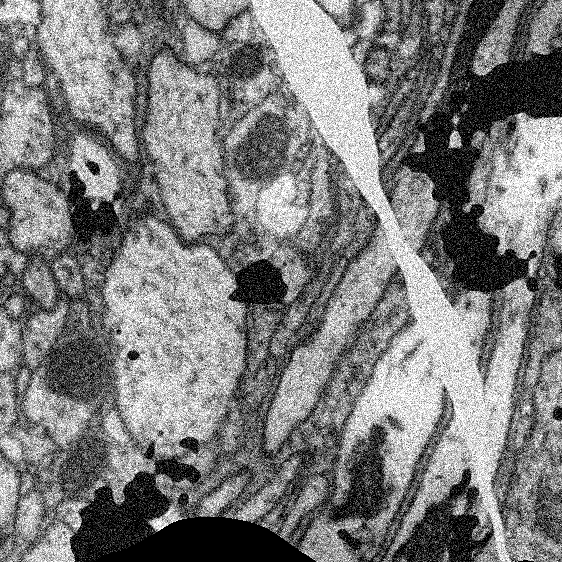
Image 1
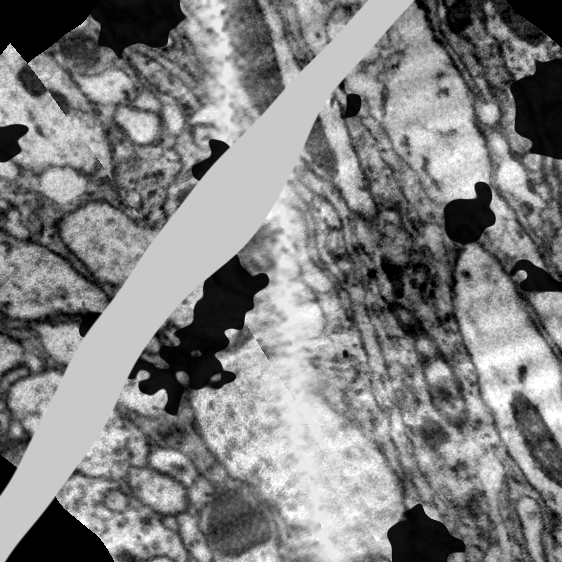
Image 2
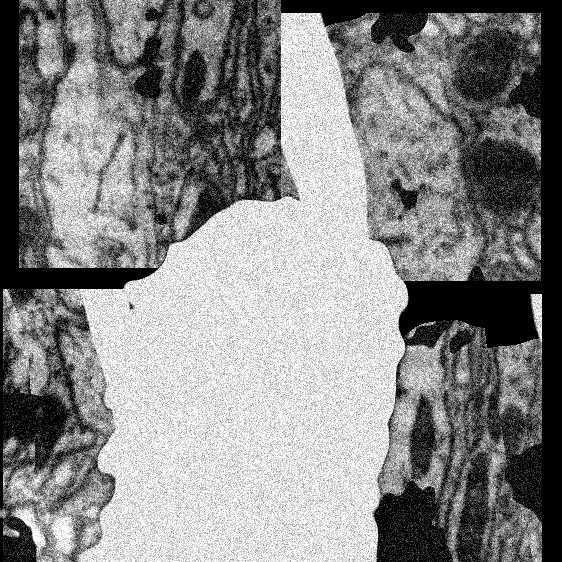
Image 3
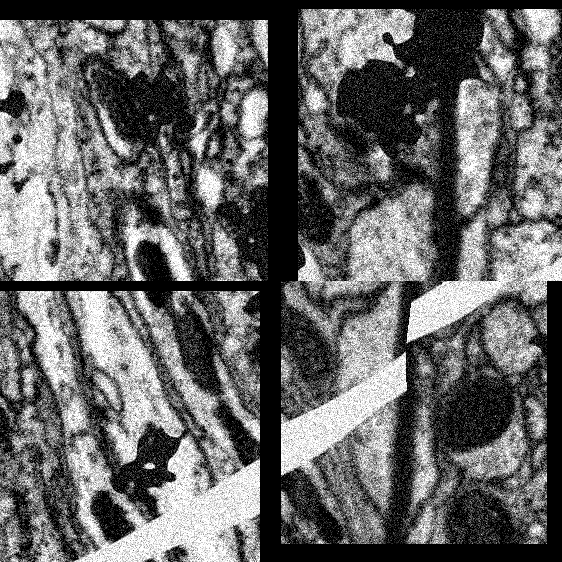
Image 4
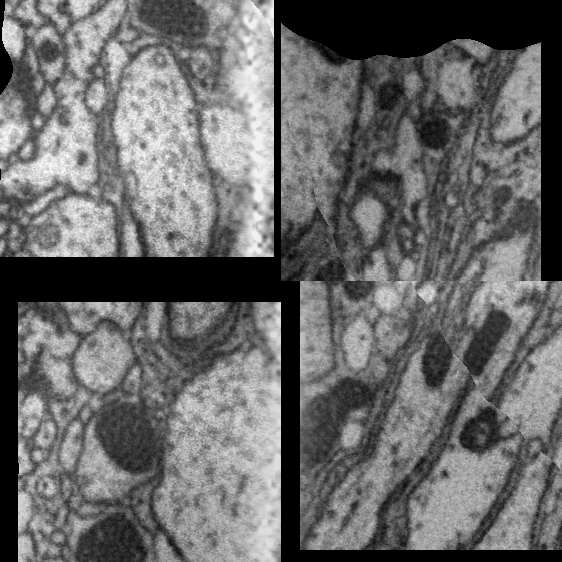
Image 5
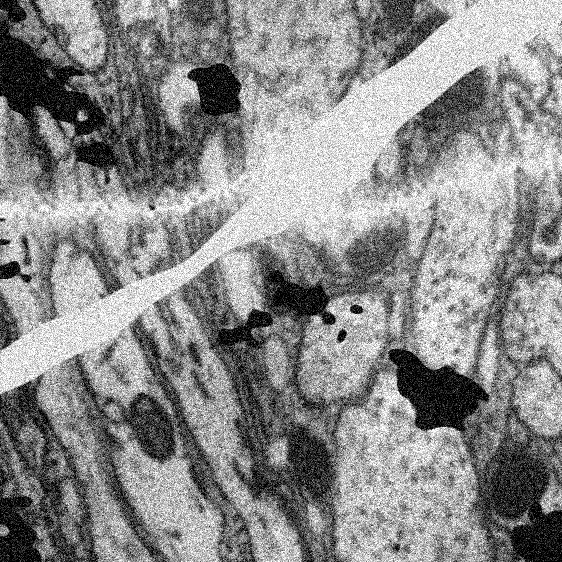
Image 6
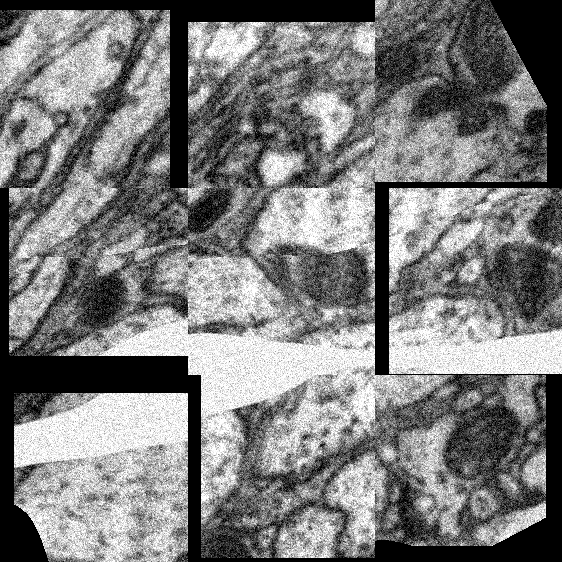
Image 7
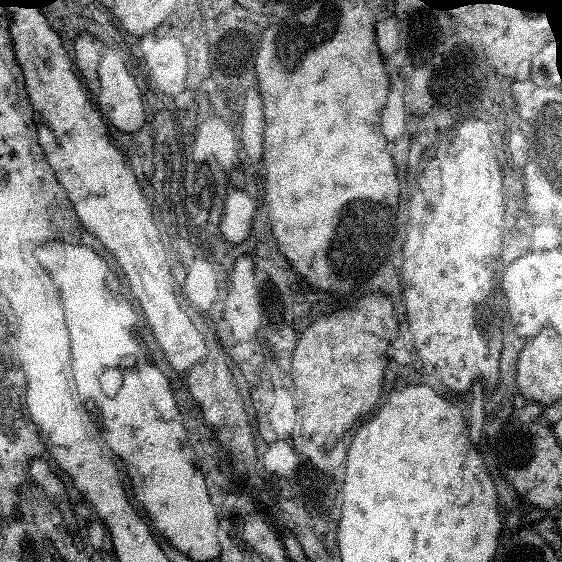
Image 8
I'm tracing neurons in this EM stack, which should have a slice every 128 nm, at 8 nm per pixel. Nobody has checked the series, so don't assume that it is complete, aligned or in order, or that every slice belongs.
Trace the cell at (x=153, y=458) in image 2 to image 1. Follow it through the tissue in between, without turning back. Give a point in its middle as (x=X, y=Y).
(x=66, y=272)

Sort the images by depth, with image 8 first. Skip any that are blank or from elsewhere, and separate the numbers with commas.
8, 7, 6, 5, 4, 3, 2, 1

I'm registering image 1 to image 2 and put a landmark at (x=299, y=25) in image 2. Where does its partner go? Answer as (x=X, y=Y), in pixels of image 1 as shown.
(x=536, y=16)

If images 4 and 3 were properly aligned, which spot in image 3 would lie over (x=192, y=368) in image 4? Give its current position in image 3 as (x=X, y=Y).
(x=460, y=552)

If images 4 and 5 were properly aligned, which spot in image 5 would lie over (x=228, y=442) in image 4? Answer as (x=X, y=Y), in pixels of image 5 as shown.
(x=385, y=483)

